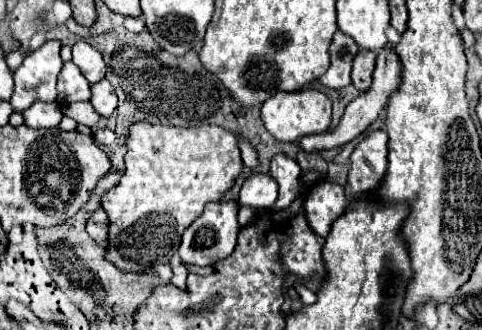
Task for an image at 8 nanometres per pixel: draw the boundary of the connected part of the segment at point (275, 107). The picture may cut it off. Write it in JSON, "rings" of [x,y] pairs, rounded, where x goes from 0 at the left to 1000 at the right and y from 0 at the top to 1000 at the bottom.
{"rings":[[[629,267],[616,279],[575,279],[571,291],[546,309],[541,364],[550,388],[562,400],[562,412],[571,412],[579,430],[616,430],[629,412],[666,406],[683,388],[687,303],[649,267]]]}

